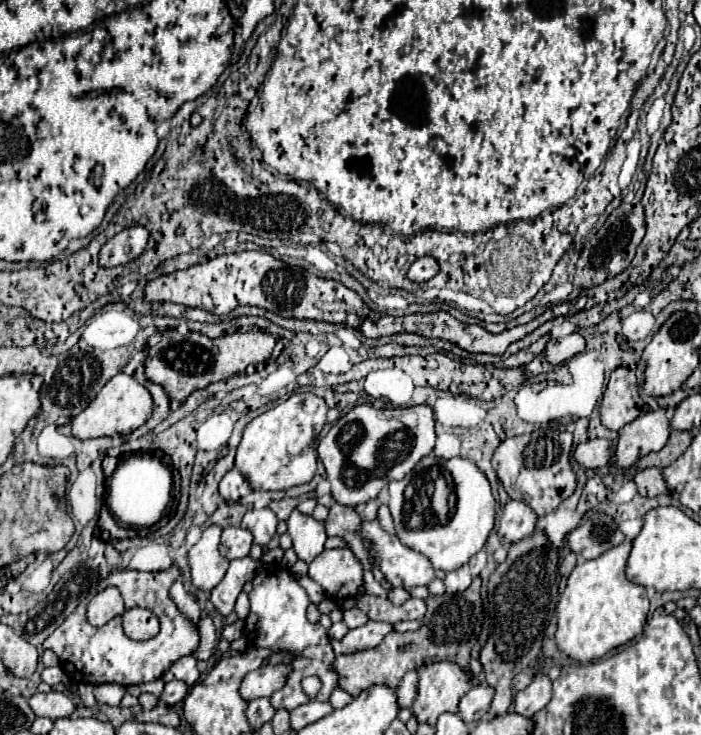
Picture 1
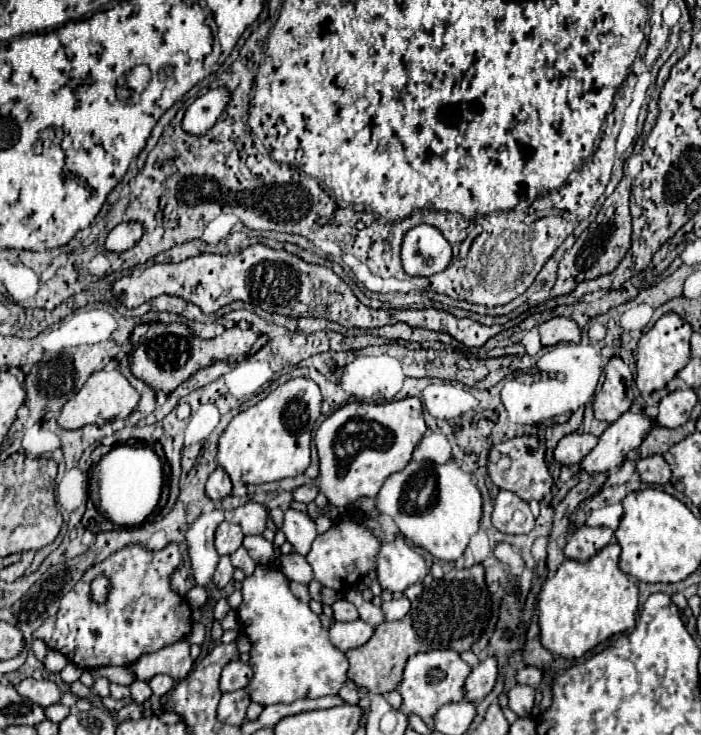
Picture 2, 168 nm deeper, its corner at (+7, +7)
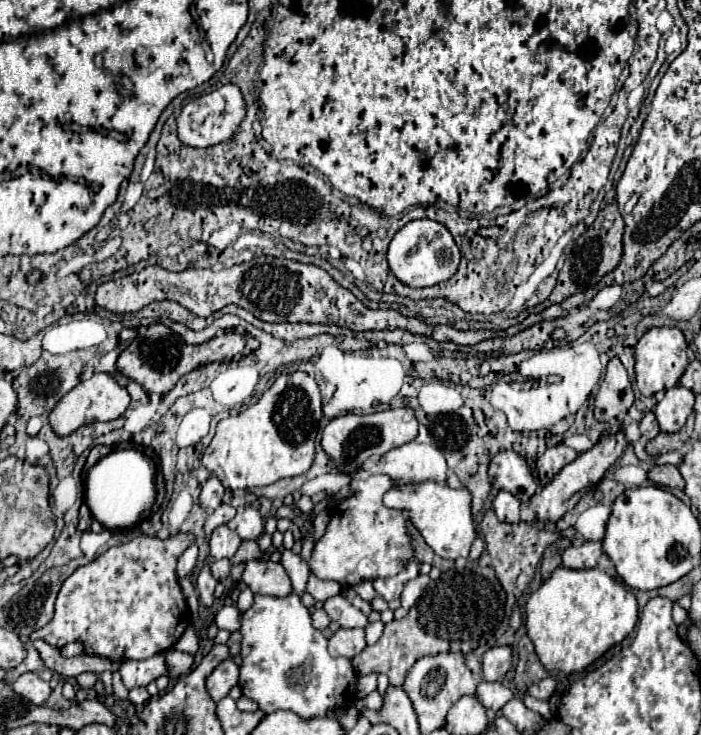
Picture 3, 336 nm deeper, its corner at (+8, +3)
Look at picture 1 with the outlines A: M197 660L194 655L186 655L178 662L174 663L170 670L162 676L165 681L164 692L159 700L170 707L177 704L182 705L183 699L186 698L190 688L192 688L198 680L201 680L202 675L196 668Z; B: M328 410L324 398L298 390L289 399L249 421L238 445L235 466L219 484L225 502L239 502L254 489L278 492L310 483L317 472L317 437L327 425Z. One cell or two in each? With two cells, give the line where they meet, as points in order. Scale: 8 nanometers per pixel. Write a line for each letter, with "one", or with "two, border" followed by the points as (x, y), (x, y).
A: two, border (165, 682), (179, 679), (189, 688)
B: two, border (234, 467), (238, 469), (253, 489)

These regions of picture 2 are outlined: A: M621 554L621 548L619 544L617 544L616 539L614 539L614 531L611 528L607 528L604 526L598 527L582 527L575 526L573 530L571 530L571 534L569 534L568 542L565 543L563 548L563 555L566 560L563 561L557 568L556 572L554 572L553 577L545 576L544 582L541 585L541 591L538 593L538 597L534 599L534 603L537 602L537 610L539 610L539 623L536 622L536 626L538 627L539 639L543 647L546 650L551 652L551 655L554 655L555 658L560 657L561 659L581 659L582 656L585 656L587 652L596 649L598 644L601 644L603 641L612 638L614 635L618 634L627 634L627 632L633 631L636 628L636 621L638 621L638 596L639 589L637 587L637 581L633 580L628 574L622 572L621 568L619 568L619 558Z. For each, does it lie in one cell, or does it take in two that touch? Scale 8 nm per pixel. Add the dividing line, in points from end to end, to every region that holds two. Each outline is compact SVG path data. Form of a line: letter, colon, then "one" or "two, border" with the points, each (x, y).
A: two, border (613, 538), (587, 561), (566, 559)

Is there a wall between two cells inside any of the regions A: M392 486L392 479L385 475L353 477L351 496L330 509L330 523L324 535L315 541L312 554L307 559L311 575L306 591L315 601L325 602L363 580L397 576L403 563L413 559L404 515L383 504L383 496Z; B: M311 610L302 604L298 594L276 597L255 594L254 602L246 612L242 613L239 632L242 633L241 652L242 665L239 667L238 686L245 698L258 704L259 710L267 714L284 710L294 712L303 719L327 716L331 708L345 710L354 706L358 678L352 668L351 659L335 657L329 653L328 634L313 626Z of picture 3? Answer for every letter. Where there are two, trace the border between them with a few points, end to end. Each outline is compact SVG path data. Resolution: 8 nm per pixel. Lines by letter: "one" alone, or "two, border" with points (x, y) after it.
A: two, border (311, 574), (313, 573), (321, 579), (336, 581), (343, 588)
B: one

